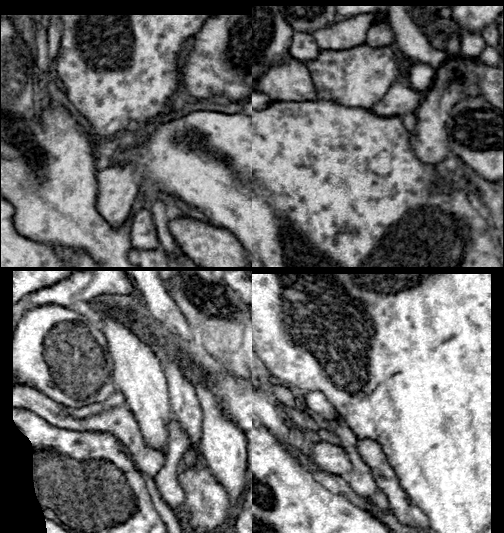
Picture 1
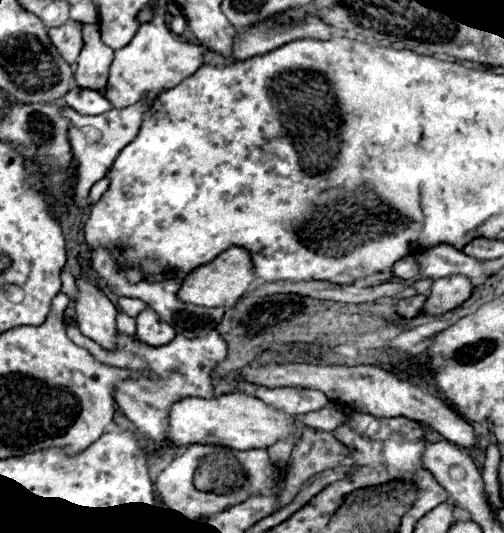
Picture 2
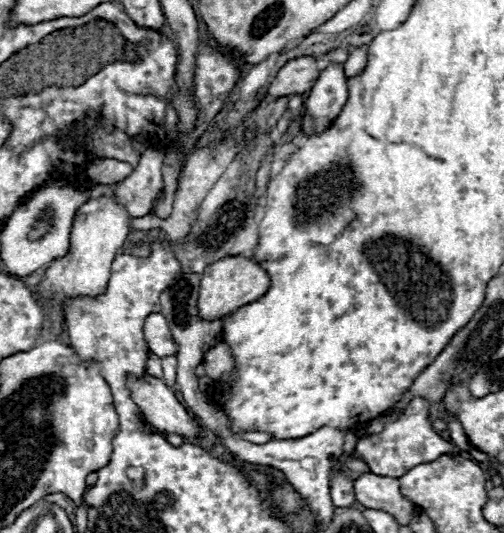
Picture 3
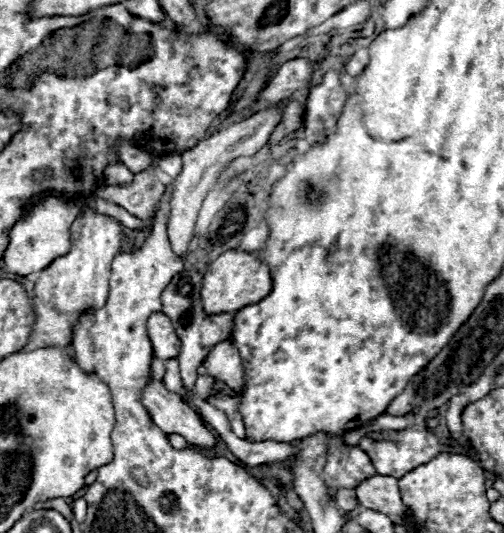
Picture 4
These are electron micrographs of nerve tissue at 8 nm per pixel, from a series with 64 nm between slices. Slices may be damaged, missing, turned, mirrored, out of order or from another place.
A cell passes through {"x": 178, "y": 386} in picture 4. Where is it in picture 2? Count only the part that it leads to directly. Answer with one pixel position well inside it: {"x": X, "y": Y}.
{"x": 131, "y": 307}

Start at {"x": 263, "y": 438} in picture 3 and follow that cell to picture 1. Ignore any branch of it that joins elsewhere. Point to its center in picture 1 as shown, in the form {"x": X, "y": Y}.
{"x": 258, "y": 101}

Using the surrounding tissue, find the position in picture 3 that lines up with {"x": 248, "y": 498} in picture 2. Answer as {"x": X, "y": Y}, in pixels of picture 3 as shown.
{"x": 36, "y": 181}

